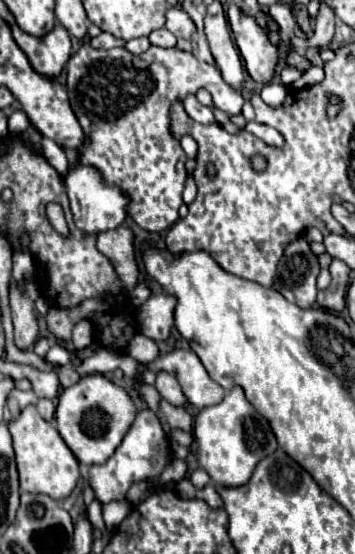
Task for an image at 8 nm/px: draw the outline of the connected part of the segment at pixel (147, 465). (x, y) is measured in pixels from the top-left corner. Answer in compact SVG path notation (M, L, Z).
M149 408L141 410L135 418L135 422L131 424L129 432L125 434L123 442L119 444L119 448L115 450L115 454L99 466L91 466L89 470L89 486L95 492L95 498L99 498L101 504L107 504L111 500L125 500L127 490L141 480L149 480L149 478L157 478L163 468L169 464L171 456L169 456L169 440L161 428L161 422L157 418L155 412L151 412Z

